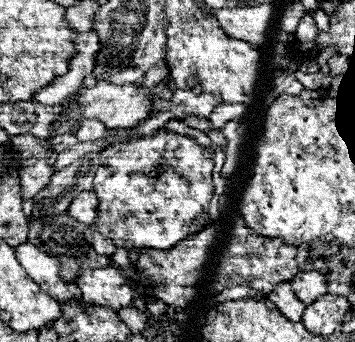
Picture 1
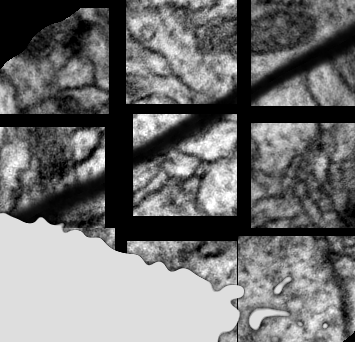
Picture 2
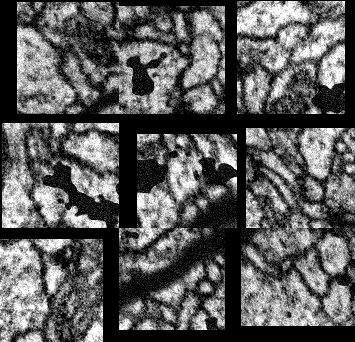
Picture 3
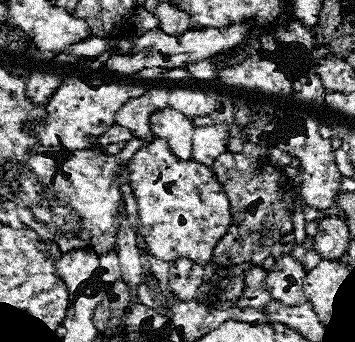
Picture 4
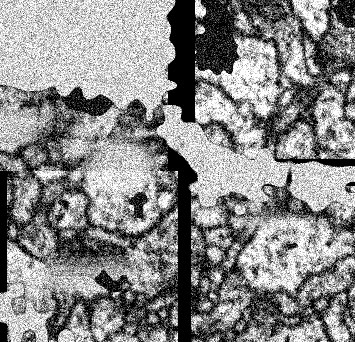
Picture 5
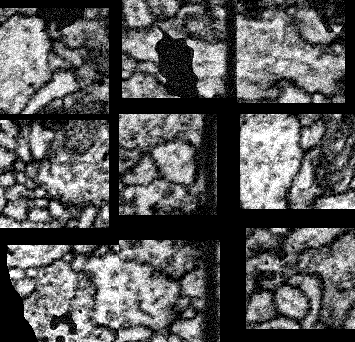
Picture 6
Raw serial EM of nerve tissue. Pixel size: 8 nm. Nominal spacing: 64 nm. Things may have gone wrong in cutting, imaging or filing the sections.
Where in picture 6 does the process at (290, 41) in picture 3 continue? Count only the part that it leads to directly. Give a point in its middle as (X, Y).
(163, 7)

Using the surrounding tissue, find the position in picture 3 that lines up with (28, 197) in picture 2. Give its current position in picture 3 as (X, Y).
(102, 79)

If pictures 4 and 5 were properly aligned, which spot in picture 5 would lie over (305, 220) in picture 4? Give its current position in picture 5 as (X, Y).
(158, 308)

